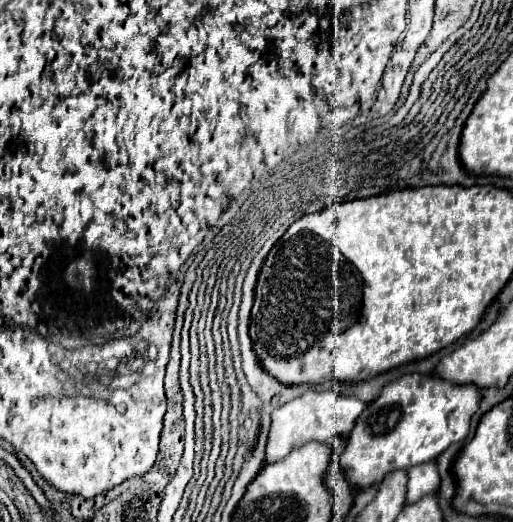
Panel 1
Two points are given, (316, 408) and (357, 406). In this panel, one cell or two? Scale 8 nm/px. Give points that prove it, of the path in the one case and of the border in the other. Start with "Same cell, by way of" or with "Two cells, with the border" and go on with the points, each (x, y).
Same cell, by way of (337, 408)

